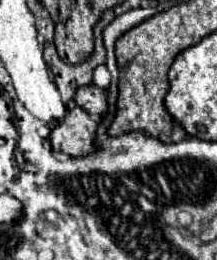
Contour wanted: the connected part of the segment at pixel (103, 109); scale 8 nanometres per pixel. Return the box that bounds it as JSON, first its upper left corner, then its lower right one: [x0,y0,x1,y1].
[76,86,108,116]

